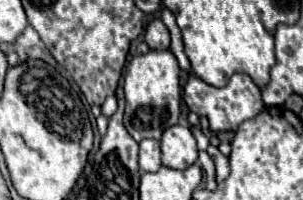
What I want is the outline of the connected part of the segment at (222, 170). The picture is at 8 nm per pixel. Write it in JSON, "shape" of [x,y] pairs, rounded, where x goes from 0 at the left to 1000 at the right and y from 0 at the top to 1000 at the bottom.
{"shape":[[[690,725],[683,765],[696,775],[696,795],[703,795],[710,835],[716,835],[716,915],[743,905],[756,885],[756,795],[716,735],[703,735],[703,725]]]}

